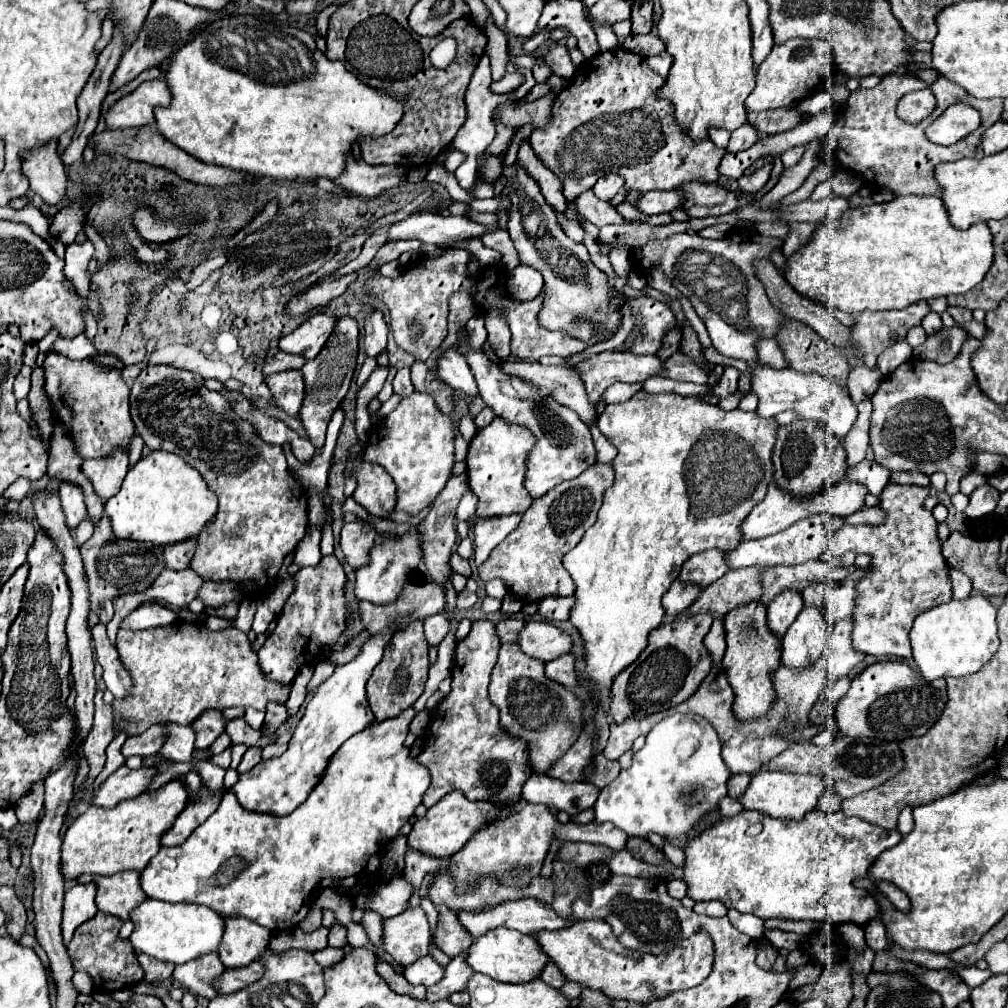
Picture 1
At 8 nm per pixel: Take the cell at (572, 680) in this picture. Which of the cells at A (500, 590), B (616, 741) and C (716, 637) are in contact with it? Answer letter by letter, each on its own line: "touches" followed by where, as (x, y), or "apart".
A: apart
B: apart
C: apart

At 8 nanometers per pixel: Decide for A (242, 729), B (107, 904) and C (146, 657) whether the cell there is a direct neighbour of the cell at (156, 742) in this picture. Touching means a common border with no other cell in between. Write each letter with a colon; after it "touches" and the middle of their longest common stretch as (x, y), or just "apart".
A: apart
B: apart
C: touches (145, 729)

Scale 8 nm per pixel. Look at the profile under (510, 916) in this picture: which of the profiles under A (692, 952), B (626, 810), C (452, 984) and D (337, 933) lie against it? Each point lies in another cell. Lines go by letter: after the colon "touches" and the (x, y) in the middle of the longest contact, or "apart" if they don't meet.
A: touches (554, 929)
B: apart
C: apart
D: apart

